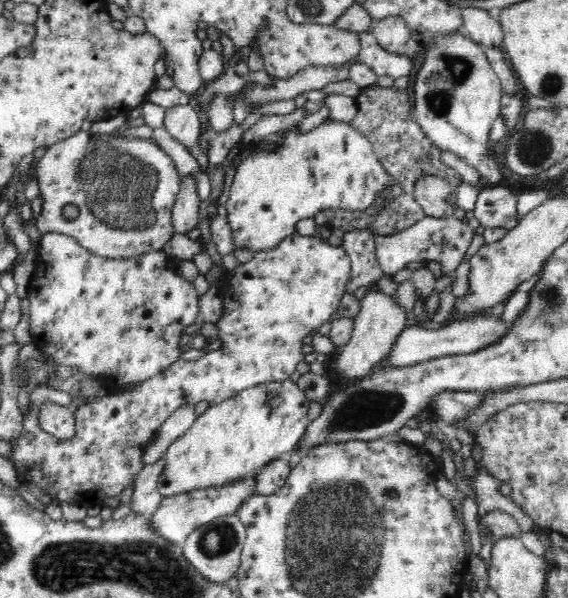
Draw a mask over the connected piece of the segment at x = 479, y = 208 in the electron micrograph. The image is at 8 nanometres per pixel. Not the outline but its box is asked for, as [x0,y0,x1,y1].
[470,184,518,231]

